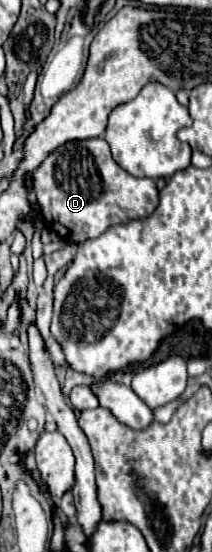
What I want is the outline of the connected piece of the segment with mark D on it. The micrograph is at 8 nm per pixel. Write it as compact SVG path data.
M103 137L71 141L53 151L35 171L35 193L43 207L45 225L69 243L81 243L103 235L111 225L147 217L159 203L155 181L123 171L113 161L109 143Z

